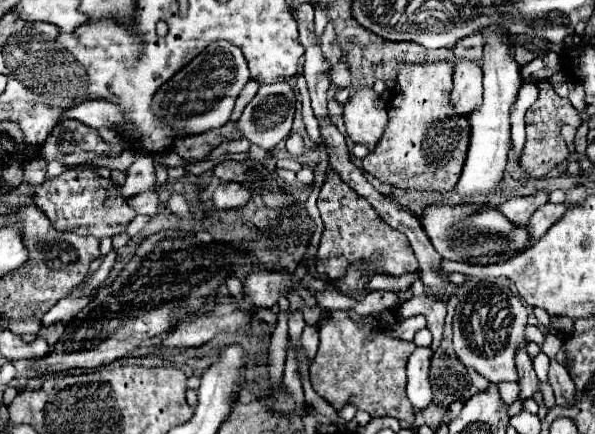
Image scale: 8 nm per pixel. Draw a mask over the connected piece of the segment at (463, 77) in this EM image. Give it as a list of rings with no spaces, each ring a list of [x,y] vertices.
[[[461,58],[455,64],[451,102],[457,114],[469,114],[479,106],[483,94],[483,72],[477,60]]]

